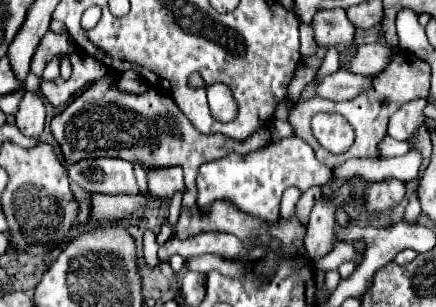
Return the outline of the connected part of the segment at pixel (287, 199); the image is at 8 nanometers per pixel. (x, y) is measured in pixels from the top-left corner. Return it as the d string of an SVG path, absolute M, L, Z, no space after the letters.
M295 187L288 188L282 196L280 203L280 217L287 220L295 215L296 203L302 192Z

